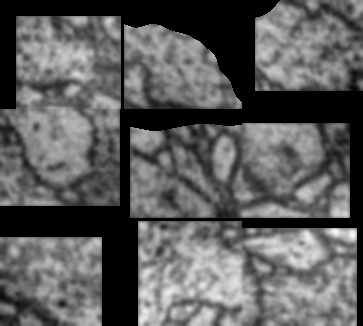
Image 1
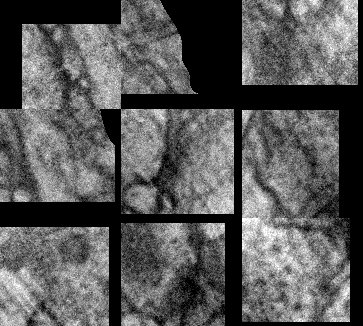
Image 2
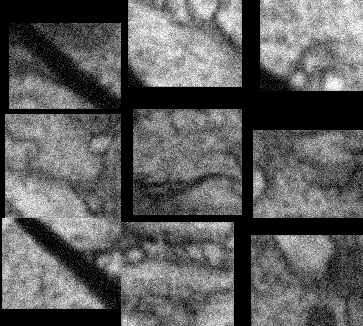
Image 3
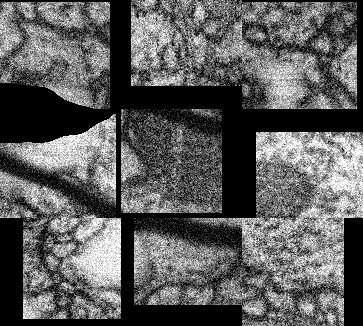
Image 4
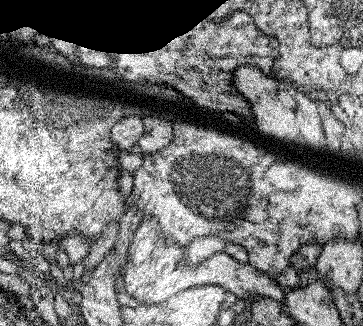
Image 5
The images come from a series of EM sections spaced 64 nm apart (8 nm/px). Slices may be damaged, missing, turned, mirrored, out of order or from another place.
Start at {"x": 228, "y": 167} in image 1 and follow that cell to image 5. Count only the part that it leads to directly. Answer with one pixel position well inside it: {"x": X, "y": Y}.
{"x": 93, "y": 56}

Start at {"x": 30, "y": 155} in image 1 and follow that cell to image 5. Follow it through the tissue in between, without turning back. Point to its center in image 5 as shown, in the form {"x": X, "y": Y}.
{"x": 293, "y": 127}

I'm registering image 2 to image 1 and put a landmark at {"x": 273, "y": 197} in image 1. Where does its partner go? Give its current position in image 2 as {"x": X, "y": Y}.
{"x": 291, "y": 40}

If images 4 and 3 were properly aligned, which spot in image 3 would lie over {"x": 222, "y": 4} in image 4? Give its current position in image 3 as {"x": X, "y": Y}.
{"x": 204, "y": 279}

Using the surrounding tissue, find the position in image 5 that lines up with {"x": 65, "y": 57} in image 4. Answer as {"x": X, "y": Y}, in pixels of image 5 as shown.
{"x": 156, "y": 325}

